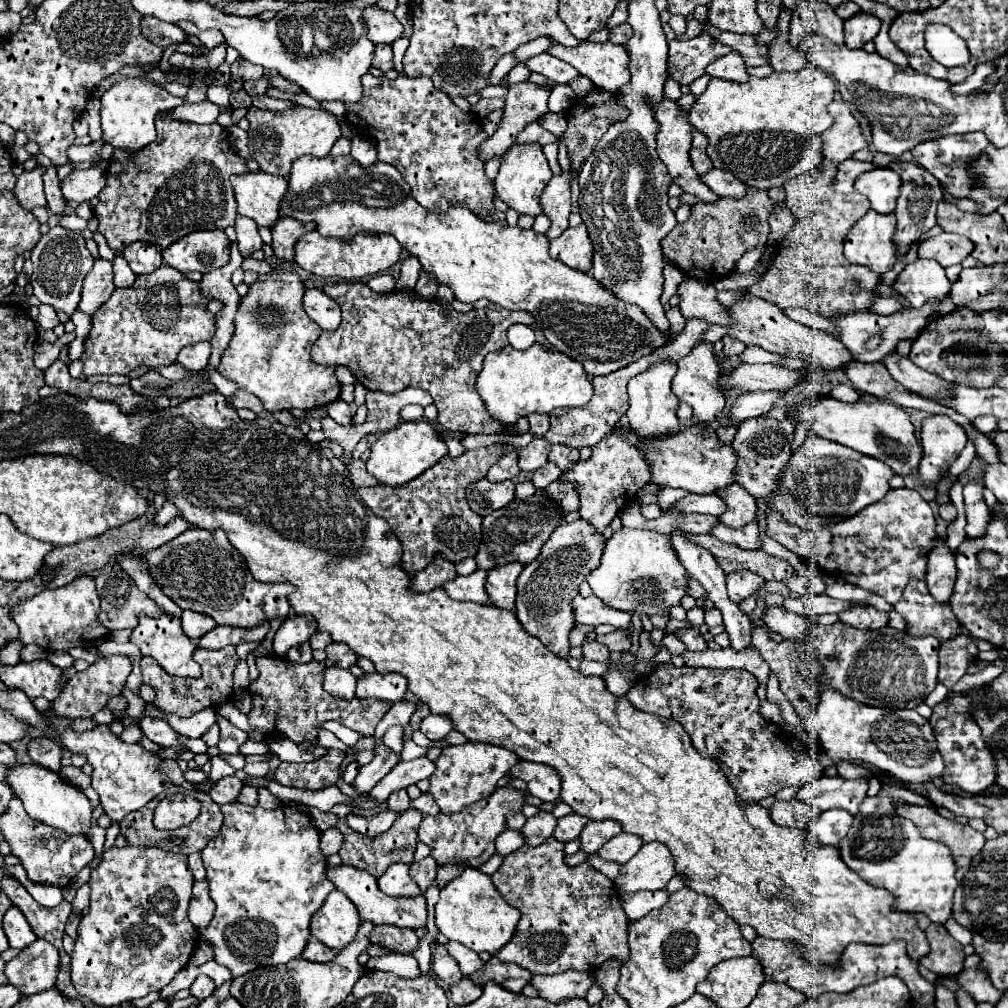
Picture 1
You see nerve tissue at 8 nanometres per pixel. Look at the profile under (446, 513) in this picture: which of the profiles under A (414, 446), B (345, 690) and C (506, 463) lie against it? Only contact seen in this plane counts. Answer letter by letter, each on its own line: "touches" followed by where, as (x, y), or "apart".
A: touches (414, 478)
B: apart
C: touches (494, 464)

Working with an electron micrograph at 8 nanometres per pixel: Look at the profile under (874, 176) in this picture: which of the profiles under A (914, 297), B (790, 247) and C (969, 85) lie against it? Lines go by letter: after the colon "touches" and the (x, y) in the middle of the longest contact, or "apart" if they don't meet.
A: apart
B: touches (865, 198)
C: apart

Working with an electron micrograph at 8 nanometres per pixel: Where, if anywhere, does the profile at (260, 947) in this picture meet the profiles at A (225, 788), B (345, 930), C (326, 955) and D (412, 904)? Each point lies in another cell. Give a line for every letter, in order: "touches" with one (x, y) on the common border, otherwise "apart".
A: touches (229, 803)
B: touches (316, 912)
C: touches (304, 947)
D: touches (328, 878)

